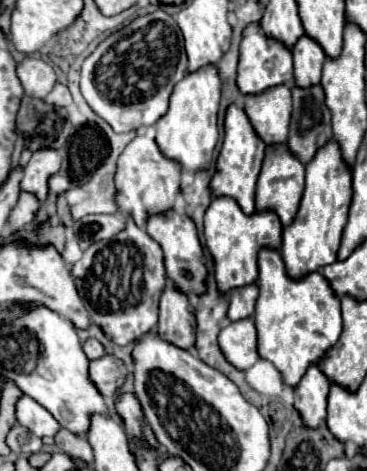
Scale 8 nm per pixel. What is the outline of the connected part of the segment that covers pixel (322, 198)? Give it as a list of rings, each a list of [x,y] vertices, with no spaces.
[[[331,140],[327,146],[319,148],[315,158],[307,164],[305,192],[301,198],[299,212],[291,226],[283,228],[283,262],[291,276],[307,276],[307,272],[317,272],[327,264],[337,260],[337,250],[341,242],[341,232],[347,222],[347,212],[351,204],[351,172],[341,160],[339,146]]]

